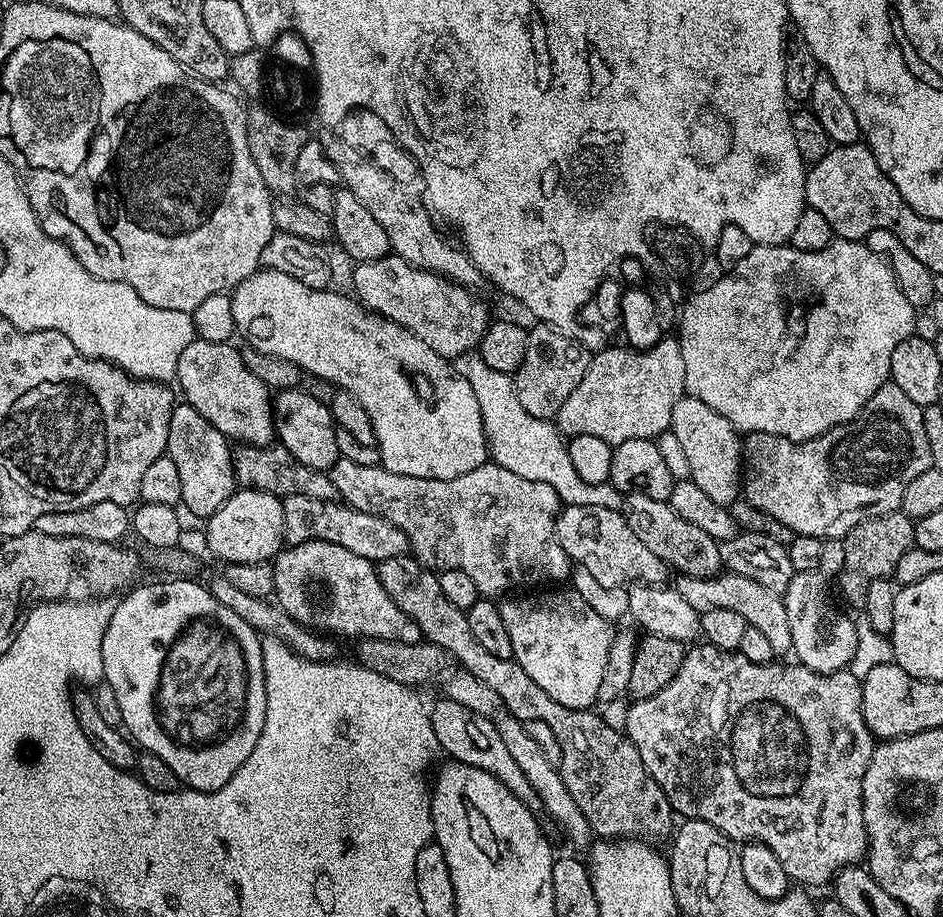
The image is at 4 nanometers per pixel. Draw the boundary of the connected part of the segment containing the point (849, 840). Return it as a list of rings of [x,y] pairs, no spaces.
[[[707,642],[697,643],[695,646],[689,647],[685,651],[682,658],[682,666],[678,670],[678,674],[674,674],[674,678],[666,685],[662,686],[662,690],[658,690],[658,694],[654,694],[648,700],[637,700],[629,703],[628,713],[624,716],[623,731],[626,733],[630,742],[634,742],[634,746],[638,750],[638,754],[642,758],[642,762],[646,766],[646,770],[654,778],[654,782],[658,782],[658,786],[662,786],[662,790],[666,794],[666,798],[670,802],[673,813],[679,814],[684,820],[705,820],[710,822],[710,826],[714,826],[719,832],[728,837],[729,841],[737,842],[763,842],[770,850],[774,852],[775,858],[778,858],[782,864],[782,869],[788,875],[789,881],[798,883],[800,886],[808,886],[804,884],[824,884],[833,879],[837,872],[843,868],[851,868],[859,865],[865,859],[868,850],[868,835],[864,832],[864,799],[862,798],[862,788],[864,775],[866,774],[866,766],[870,766],[870,758],[872,757],[872,749],[874,747],[874,737],[872,731],[866,726],[864,715],[862,714],[862,680],[861,677],[855,676],[850,670],[842,672],[832,672],[827,676],[821,672],[815,672],[809,668],[805,668],[799,662],[791,662],[792,664],[780,664],[781,662],[773,662],[771,664],[755,664],[750,662],[750,658],[746,658],[739,650],[734,652],[722,652],[715,648],[713,644]]]

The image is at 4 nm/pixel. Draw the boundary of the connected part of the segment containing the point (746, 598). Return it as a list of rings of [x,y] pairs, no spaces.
[[[725,571],[715,576],[685,576],[674,584],[678,594],[694,606],[694,610],[705,612],[711,608],[734,610],[746,618],[749,628],[759,630],[770,641],[770,647],[778,654],[792,652],[792,635],[790,634],[790,618],[786,614],[783,595],[774,590],[766,590],[766,586],[753,582],[751,578],[740,576],[736,572]]]

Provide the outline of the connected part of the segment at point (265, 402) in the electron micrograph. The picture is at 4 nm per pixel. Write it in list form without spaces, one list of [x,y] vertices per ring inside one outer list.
[[[194,339],[190,342],[190,346],[186,346],[186,350],[182,350],[182,358],[178,358],[178,366],[176,367],[176,379],[175,383],[180,384],[179,391],[182,393],[184,391],[184,396],[186,399],[187,407],[198,410],[198,414],[202,414],[202,418],[206,418],[206,422],[210,422],[216,427],[223,436],[228,437],[229,441],[239,442],[240,444],[262,444],[265,446],[271,445],[273,441],[276,440],[276,420],[272,416],[272,402],[274,399],[273,393],[270,391],[268,393],[268,388],[247,368],[246,365],[240,361],[240,352],[236,348],[231,348],[233,345],[228,342],[221,342],[218,340],[202,340]]]

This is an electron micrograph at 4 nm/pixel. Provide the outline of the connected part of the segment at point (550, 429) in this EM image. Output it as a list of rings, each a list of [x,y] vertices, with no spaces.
[[[476,350],[462,354],[454,363],[456,373],[464,376],[466,382],[470,382],[471,388],[474,389],[474,398],[478,398],[491,463],[506,470],[514,470],[514,474],[522,474],[522,478],[530,478],[530,482],[546,482],[554,486],[558,498],[565,505],[606,506],[615,512],[623,509],[626,503],[625,493],[619,492],[610,482],[582,482],[582,478],[570,463],[568,446],[560,429],[553,421],[534,418],[534,414],[522,407],[522,402],[518,402],[516,381],[509,373],[490,370],[490,366],[482,362],[480,353]]]

